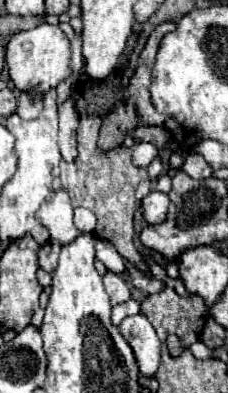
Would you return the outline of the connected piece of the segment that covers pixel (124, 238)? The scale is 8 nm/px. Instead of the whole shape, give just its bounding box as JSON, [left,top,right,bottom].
[61,117,149,273]

